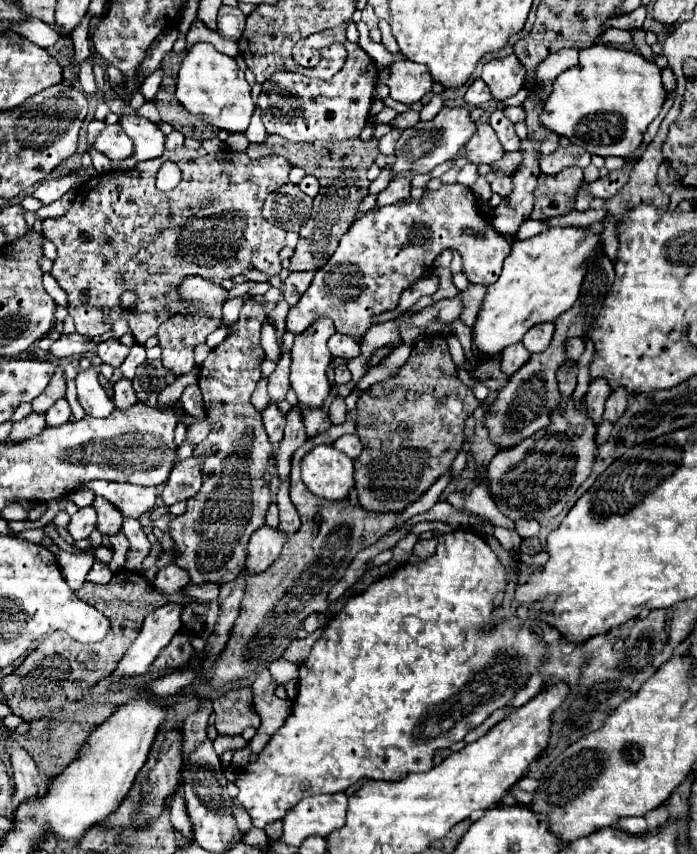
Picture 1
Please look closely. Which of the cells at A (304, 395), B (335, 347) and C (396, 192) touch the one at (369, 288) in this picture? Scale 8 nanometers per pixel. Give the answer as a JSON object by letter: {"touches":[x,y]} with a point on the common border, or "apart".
{"A":{"touches":[315,318]},"B":{"touches":[348,335]},"C":{"touches":[393,203]}}

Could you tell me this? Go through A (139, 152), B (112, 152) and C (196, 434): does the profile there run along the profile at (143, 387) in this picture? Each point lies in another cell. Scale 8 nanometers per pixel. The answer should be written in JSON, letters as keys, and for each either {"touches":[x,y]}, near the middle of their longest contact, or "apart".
{"A":"apart","B":"apart","C":"apart"}

